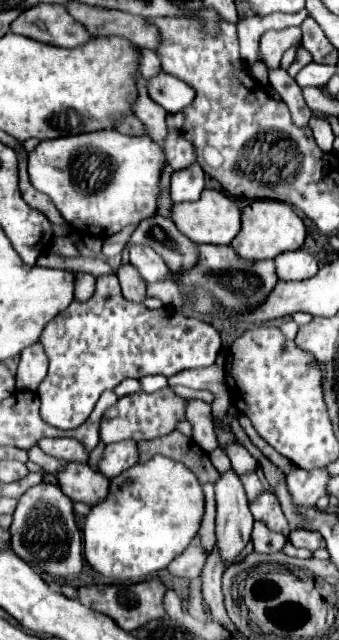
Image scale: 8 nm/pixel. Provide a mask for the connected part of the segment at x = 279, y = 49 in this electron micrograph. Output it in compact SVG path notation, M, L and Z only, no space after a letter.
M284 28L284 30L270 30L262 36L260 50L267 68L280 67L282 56L288 48L300 46L300 28Z

